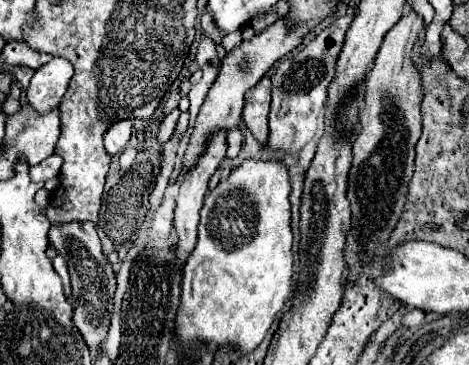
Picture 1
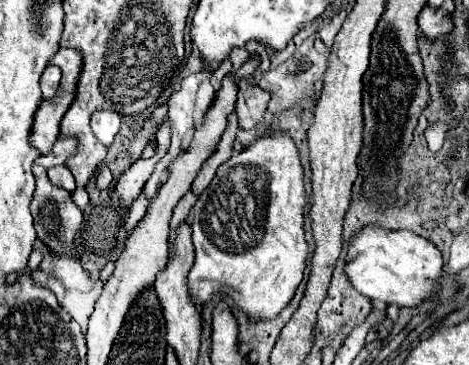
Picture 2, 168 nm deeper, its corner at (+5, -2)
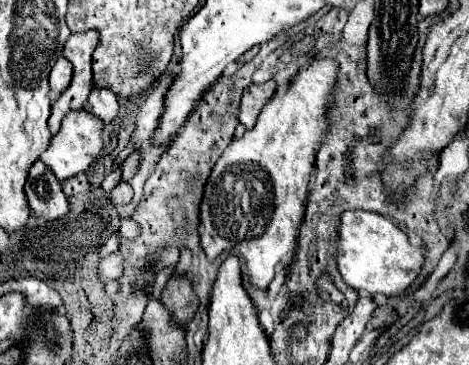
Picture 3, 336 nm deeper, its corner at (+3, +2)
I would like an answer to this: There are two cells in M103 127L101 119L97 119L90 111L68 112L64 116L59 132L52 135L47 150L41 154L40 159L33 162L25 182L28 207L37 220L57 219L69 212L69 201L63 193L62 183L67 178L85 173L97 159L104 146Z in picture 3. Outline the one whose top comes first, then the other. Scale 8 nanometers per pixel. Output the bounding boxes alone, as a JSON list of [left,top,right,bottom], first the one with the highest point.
[[40,111,104,183],[24,159,69,220]]

